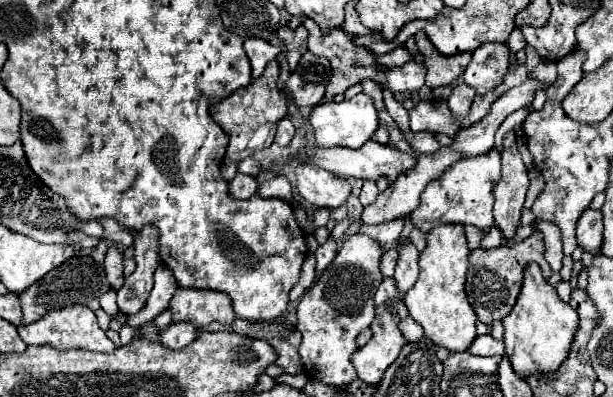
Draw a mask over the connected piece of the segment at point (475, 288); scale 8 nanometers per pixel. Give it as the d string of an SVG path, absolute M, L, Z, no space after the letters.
M534 232L532 236L528 236L516 244L504 244L504 246L490 248L490 250L476 248L470 252L472 268L468 270L468 278L466 278L466 294L468 294L470 306L474 308L480 322L492 324L496 320L502 320L506 314L510 314L510 310L516 302L516 296L520 294L522 270L530 262L540 264L544 278L550 278L552 268L544 258L544 240L542 240L540 232Z

